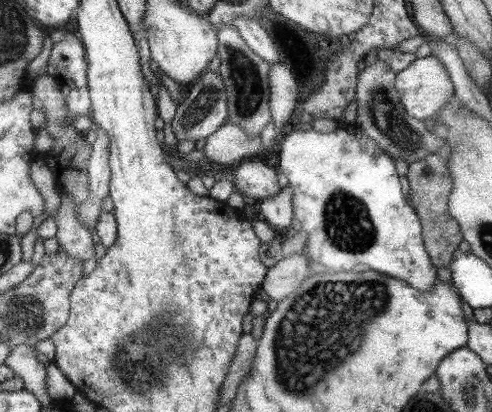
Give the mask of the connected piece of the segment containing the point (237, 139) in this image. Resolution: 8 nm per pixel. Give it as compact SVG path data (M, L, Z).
M225 122L206 139L203 151L210 160L227 167L262 152L262 139L260 135L245 134L234 123Z

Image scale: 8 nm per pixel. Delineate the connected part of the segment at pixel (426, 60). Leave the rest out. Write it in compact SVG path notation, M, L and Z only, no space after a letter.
M434 54L417 58L407 68L400 71L396 75L395 86L404 110L412 118L421 121L435 118L440 109L455 96L455 84L452 82L451 74L444 66L444 62Z

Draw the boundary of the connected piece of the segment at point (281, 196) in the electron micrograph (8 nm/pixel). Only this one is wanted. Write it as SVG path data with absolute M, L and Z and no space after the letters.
M290 185L284 187L278 195L264 199L260 204L259 218L268 224L291 228L294 218L294 198Z

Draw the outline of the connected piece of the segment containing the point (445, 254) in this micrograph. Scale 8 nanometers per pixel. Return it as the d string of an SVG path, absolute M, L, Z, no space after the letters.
M428 154L426 158L409 164L407 178L416 214L423 219L424 244L427 246L428 254L431 254L436 268L450 267L452 260L455 260L456 252L459 252L458 246L464 238L459 222L451 216L450 202L452 189L455 188L455 179L452 178L448 160L439 154Z

